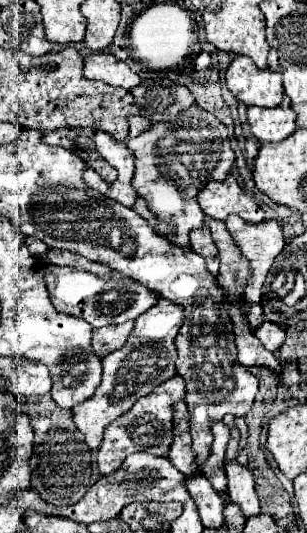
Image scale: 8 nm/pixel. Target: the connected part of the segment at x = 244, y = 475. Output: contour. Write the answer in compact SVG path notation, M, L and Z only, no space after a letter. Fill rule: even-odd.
M231 461L225 465L227 473L227 495L231 503L239 505L245 517L253 517L259 513L259 499L255 493L255 483L253 483L253 473L239 465L237 461Z

